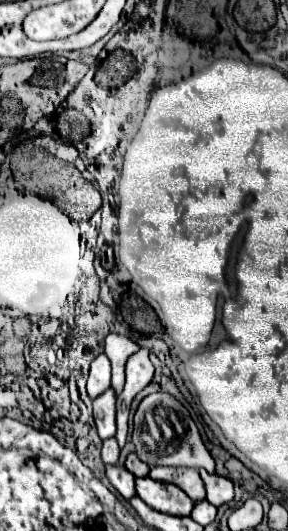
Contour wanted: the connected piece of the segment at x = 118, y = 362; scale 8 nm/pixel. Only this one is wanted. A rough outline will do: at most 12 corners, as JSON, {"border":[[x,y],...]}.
{"border":[[126,335],[106,337],[106,357],[112,361],[112,385],[124,387],[124,365],[140,349]]}

